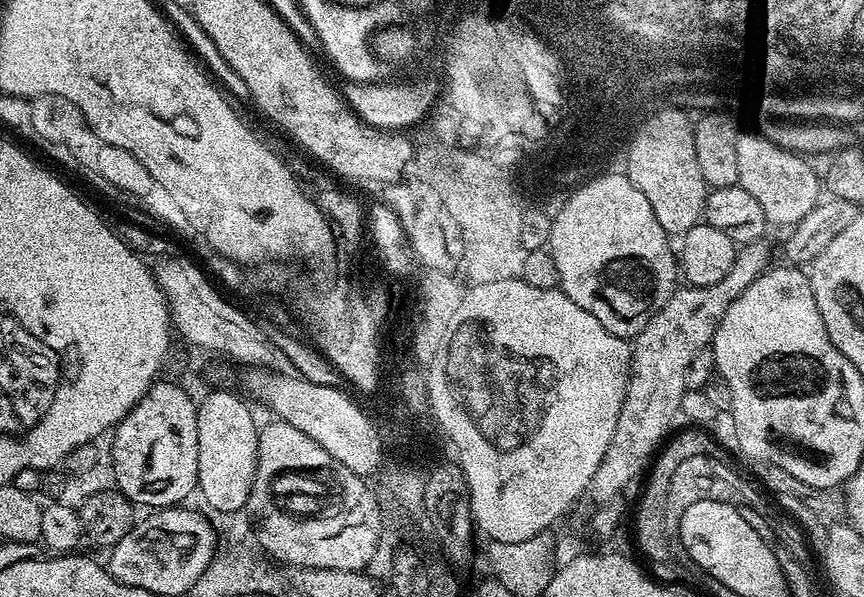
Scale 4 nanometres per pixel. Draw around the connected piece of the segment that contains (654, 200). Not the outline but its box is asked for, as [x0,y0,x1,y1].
[626,108,710,237]

